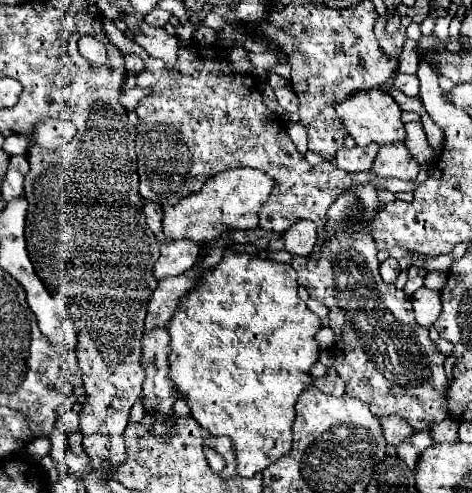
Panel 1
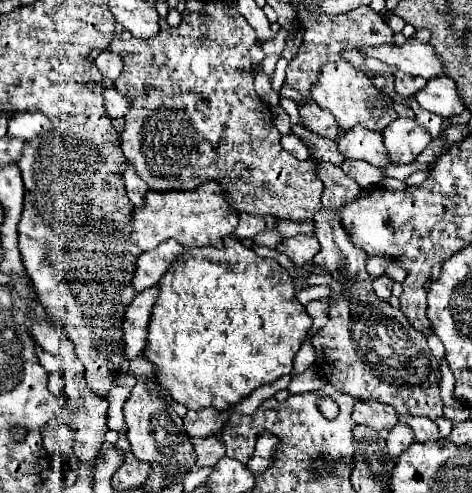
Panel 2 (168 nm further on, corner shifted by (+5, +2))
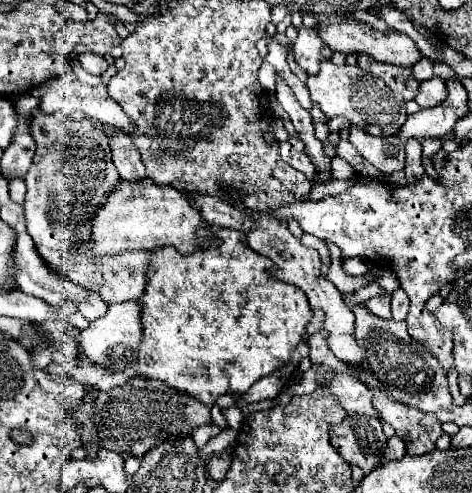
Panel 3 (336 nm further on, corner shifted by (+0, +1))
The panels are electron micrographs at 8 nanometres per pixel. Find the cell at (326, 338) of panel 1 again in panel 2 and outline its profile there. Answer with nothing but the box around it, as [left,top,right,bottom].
[294,339,316,375]

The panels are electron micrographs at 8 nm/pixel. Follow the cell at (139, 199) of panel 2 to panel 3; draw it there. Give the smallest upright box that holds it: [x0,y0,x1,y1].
[109,132,145,182]

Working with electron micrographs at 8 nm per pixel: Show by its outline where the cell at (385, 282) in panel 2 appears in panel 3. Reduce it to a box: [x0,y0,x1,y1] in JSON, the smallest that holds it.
[363,292,391,320]

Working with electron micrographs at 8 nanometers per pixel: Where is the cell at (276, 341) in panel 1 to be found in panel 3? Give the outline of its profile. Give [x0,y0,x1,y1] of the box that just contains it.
[131,226,313,404]

